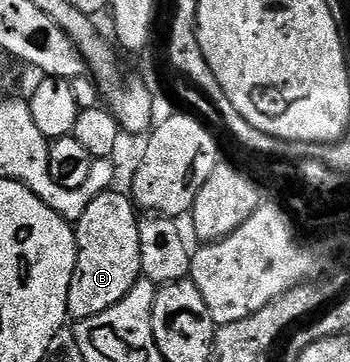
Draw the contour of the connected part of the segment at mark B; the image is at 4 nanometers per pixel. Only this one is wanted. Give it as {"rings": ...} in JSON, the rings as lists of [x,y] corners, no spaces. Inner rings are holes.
{"rings":[[[116,192],[98,195],[98,199],[86,207],[86,215],[74,223],[76,266],[68,292],[68,316],[73,322],[102,315],[102,311],[126,299],[130,287],[134,287],[134,283],[142,276],[138,210],[127,192]]]}

